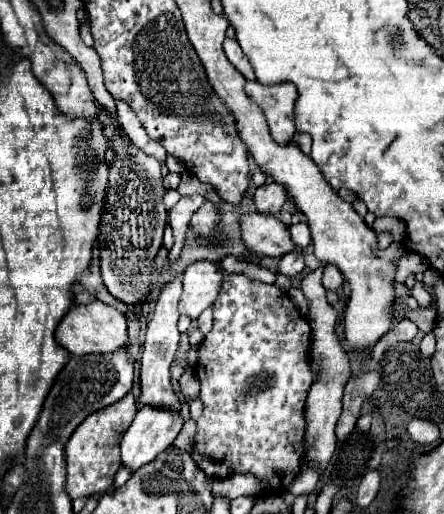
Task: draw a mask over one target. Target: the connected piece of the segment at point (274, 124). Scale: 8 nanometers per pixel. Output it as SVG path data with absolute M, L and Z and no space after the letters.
M254 80L254 82L246 82L246 92L262 108L272 138L278 144L290 144L296 134L294 106L296 106L298 90L292 84L266 86Z

